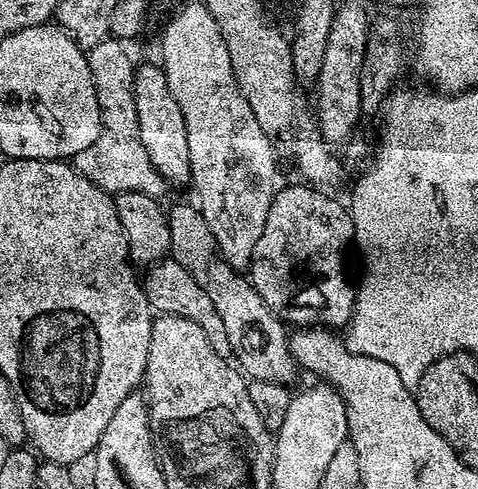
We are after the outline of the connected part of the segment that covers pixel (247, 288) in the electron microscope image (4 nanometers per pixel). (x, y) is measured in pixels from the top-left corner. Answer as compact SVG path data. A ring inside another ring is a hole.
M170 204L167 212L171 227L169 252L172 260L177 261L183 271L190 273L195 283L207 291L211 303L215 303L215 311L219 311L223 327L227 330L227 343L231 343L233 357L242 374L252 380L292 386L292 381L299 374L299 366L289 349L290 334L285 322L275 316L267 303L263 303L248 276L242 275L223 260L217 252L215 235L211 235L211 227L207 227L207 219L203 219L196 204Z

